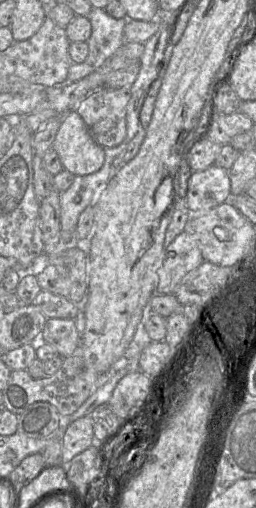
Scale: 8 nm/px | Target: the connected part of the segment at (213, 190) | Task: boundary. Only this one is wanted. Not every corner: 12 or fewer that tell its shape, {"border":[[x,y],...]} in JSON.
{"border":[[212,165],[188,180],[191,216],[229,201],[228,170]]}

